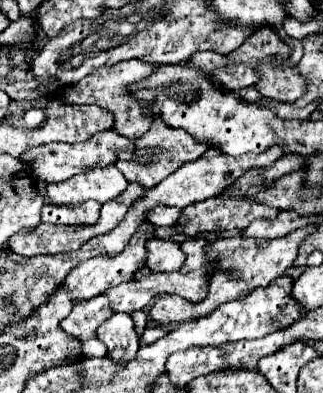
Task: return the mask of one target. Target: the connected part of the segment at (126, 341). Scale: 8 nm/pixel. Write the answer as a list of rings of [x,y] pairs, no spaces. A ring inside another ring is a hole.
[[[113,313],[105,319],[97,329],[97,337],[107,345],[107,355],[119,363],[131,361],[139,349],[139,335],[129,313]]]

